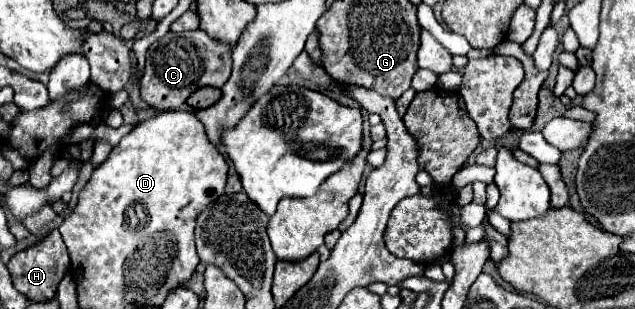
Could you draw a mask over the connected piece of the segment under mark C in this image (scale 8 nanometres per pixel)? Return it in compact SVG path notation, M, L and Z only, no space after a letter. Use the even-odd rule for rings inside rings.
M192 30L184 34L172 34L168 32L164 38L156 40L148 48L148 70L140 84L142 100L148 102L148 106L156 110L176 110L182 108L190 94L194 94L198 88L214 86L222 88L224 82L230 78L232 70L232 48L224 46L212 38L208 38L202 30Z

